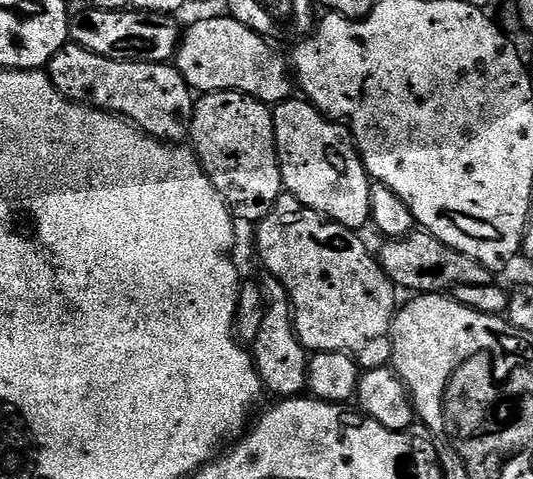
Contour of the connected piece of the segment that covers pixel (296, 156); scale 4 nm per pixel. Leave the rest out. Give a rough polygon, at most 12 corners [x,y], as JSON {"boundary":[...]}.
{"boundary":[[309,101],[276,106],[283,186],[343,227],[371,223],[350,131]]}

